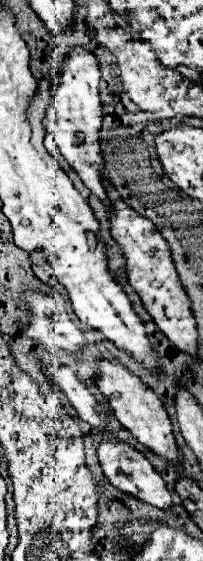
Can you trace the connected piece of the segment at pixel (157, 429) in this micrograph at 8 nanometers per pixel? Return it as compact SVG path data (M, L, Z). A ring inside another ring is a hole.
M98 360L96 366L100 370L100 376L98 376L96 384L102 390L102 394L106 396L108 404L114 410L116 418L120 420L120 424L126 430L130 430L132 436L142 446L146 446L150 452L162 456L168 462L174 462L174 464L180 462L180 452L178 452L178 446L176 446L176 440L174 440L174 434L172 434L172 422L170 422L170 418L166 414L166 408L160 402L160 398L150 388L146 388L140 382L138 376L130 374L116 360Z

